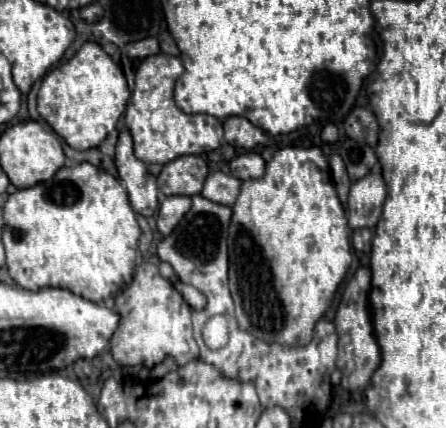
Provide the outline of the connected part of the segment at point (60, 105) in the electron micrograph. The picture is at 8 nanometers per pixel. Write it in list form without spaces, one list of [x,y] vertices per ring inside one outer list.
[[[86,42],[72,60],[48,72],[38,92],[38,112],[72,148],[96,148],[112,132],[126,108],[130,90],[118,64],[96,44]]]

